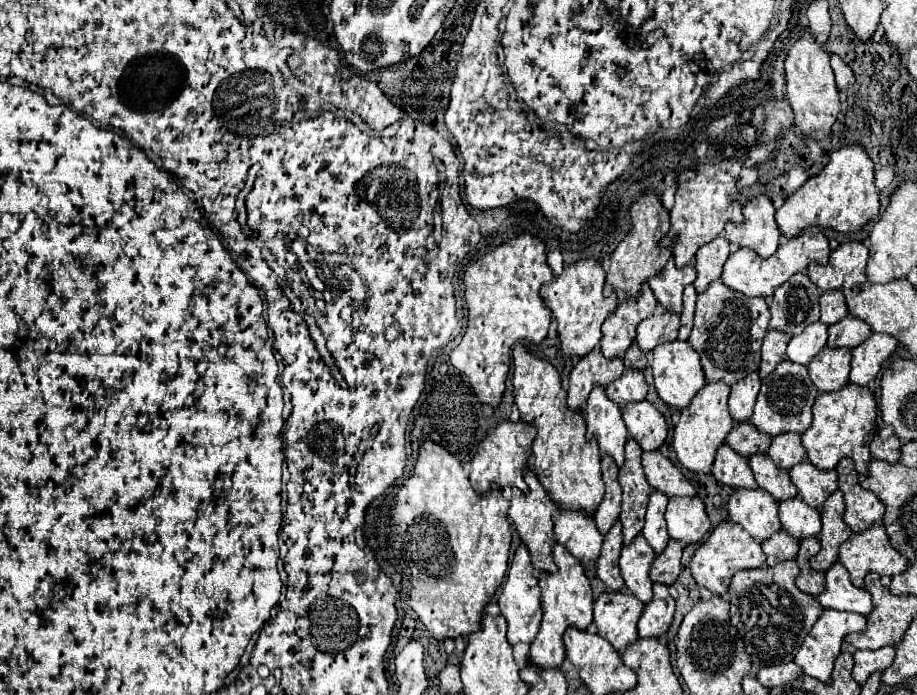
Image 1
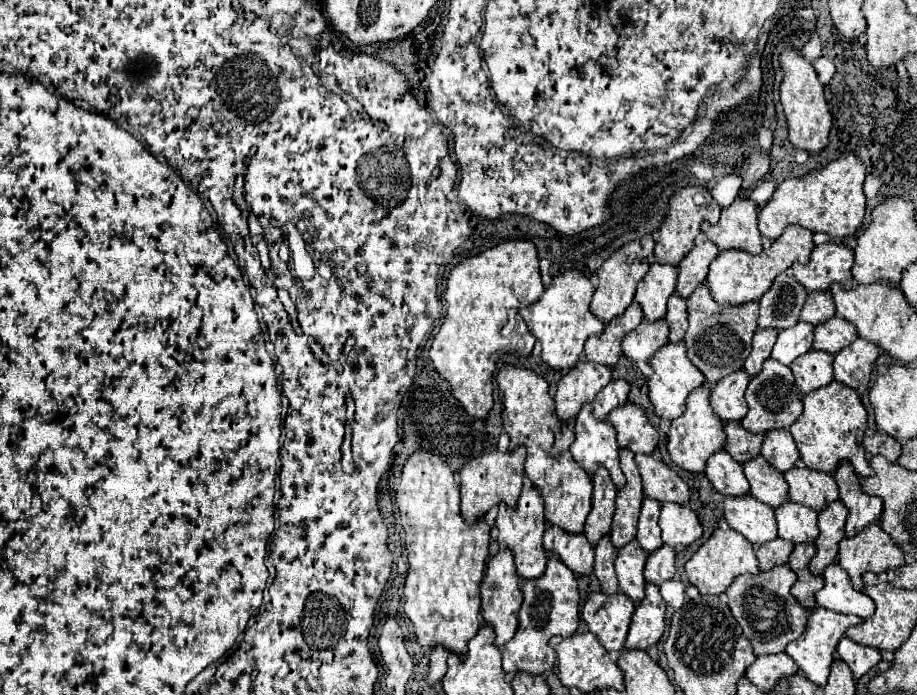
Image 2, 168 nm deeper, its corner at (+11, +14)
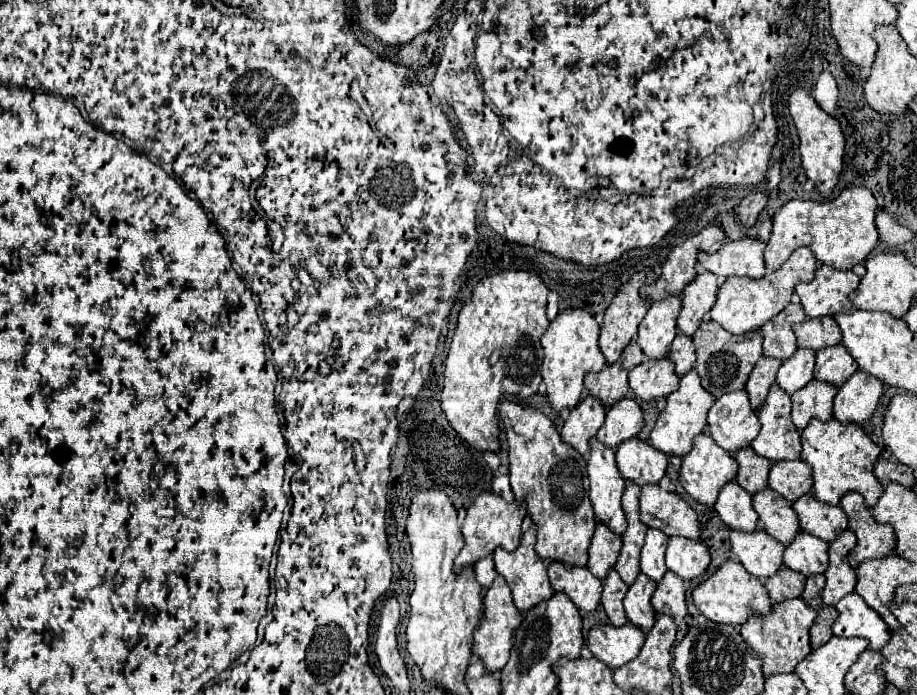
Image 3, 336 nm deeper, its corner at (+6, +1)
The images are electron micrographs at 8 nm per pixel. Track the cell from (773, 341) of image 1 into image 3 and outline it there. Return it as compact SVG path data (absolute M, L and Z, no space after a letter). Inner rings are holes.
M763 357L755 363L753 367L753 373L747 381L747 395L749 395L749 401L751 401L751 409L757 413L759 407L765 403L767 399L767 393L771 389L771 385L775 383L775 375L777 375L777 369L781 367L779 361L775 359L769 359L769 357Z

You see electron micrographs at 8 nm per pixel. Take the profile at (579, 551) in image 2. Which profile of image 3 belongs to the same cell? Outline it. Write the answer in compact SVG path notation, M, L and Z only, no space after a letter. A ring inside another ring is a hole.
M549 563L549 581L553 591L565 593L579 611L597 611L601 601L601 581L587 569L565 569L563 563Z

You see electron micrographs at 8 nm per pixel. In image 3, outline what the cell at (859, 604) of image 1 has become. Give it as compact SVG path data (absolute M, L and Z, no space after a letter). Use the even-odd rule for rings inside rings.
M849 593L849 597L843 597L835 607L839 611L833 625L833 633L837 637L863 637L869 641L873 651L879 651L889 643L889 627L857 593Z

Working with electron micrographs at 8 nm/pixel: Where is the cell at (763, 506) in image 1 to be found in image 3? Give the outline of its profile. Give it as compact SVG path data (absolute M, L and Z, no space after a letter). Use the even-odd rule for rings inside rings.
M731 531L731 551L743 563L747 573L755 575L761 581L773 577L783 567L785 547L763 531Z

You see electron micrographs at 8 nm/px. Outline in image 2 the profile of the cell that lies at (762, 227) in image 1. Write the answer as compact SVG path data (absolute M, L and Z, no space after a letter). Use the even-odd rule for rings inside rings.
M736 198L722 210L720 222L702 222L702 232L720 248L740 248L750 254L762 252L762 234L758 230L758 206L750 198Z

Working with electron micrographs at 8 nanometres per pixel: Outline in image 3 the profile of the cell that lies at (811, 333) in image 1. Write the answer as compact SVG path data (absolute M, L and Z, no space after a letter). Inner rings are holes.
M797 349L791 361L785 361L777 373L777 385L793 395L801 387L805 387L813 379L813 367L815 367L815 353L811 349Z

